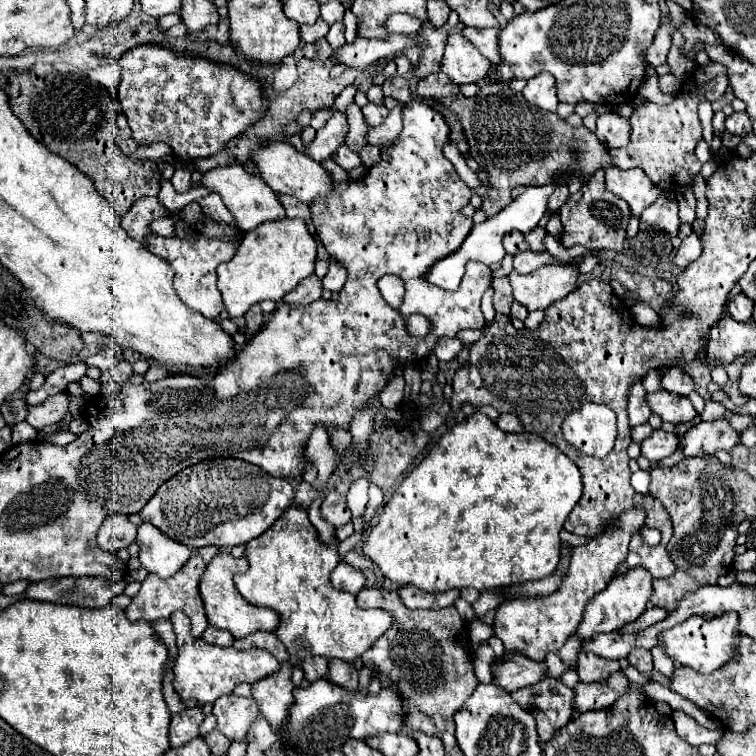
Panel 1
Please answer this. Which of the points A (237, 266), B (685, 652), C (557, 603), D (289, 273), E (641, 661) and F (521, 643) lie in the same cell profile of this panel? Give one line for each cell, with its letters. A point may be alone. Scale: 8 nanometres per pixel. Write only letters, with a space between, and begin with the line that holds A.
A D
B
C F
E

